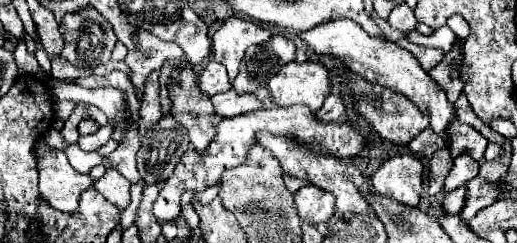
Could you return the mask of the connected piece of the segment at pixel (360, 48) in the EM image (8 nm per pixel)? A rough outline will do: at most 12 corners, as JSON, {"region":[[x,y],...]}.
{"region":[[353,20],[299,36],[421,106],[447,140],[453,104],[407,50]]}

